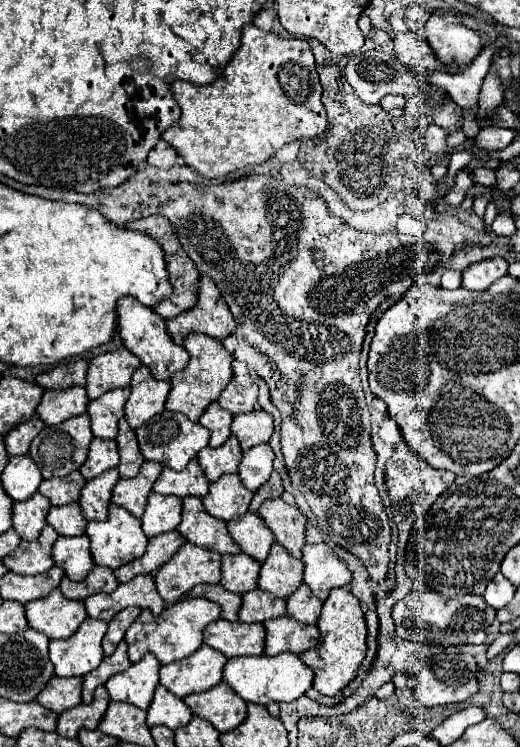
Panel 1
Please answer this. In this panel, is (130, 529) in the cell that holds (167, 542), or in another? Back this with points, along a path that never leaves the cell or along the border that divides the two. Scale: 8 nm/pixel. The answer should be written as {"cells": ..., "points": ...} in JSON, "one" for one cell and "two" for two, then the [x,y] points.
{"cells":"two","points":[[114,570],[144,556],[149,538]]}

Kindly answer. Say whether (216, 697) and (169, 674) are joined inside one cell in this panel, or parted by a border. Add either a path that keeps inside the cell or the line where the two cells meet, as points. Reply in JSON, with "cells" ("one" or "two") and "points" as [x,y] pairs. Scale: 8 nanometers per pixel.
{"cells":"two","points":[[184,700],[184,697],[188,695],[203,693],[223,682]]}

